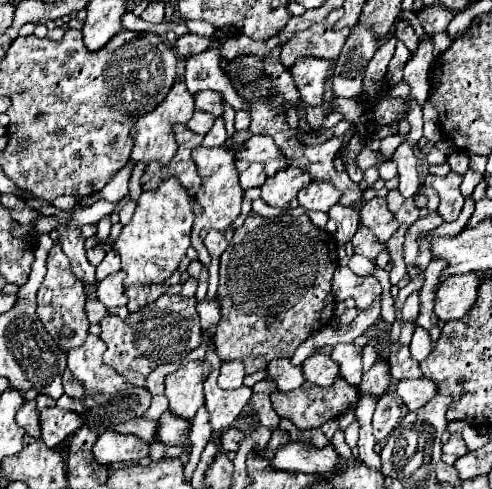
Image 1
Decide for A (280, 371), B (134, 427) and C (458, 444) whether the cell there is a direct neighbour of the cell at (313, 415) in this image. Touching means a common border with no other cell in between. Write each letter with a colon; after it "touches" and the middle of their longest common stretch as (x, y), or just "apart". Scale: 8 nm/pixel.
A: touches (291, 390)
B: apart
C: apart

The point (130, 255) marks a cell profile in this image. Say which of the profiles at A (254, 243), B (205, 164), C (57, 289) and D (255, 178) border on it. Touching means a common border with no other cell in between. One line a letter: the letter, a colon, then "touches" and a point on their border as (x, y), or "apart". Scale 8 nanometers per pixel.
A: apart
B: touches (193, 210)
C: apart
D: apart

